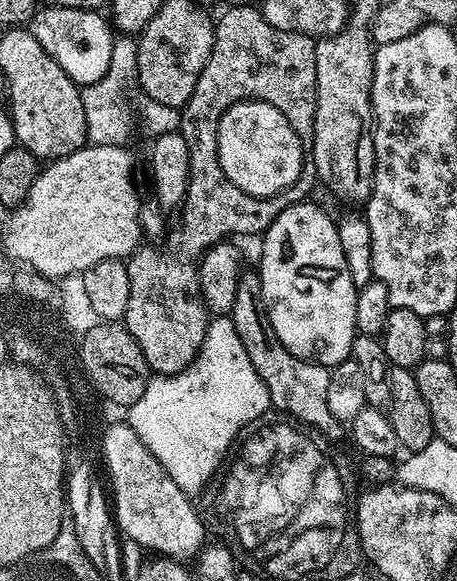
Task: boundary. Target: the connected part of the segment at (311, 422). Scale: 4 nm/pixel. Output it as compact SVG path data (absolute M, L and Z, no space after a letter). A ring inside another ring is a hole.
M241 270L238 293L234 293L230 317L234 321L234 329L238 329L238 338L242 340L246 354L250 357L250 365L254 365L254 373L262 377L270 393L272 407L293 415L288 417L305 428L320 430L324 427L328 431L334 429L338 423L332 423L332 415L328 415L328 405L323 400L330 384L329 368L313 363L311 359L294 357L294 353L290 353L290 349L286 349L286 345L278 341L278 333L274 333L274 325L270 325L270 317L266 313L259 270Z

